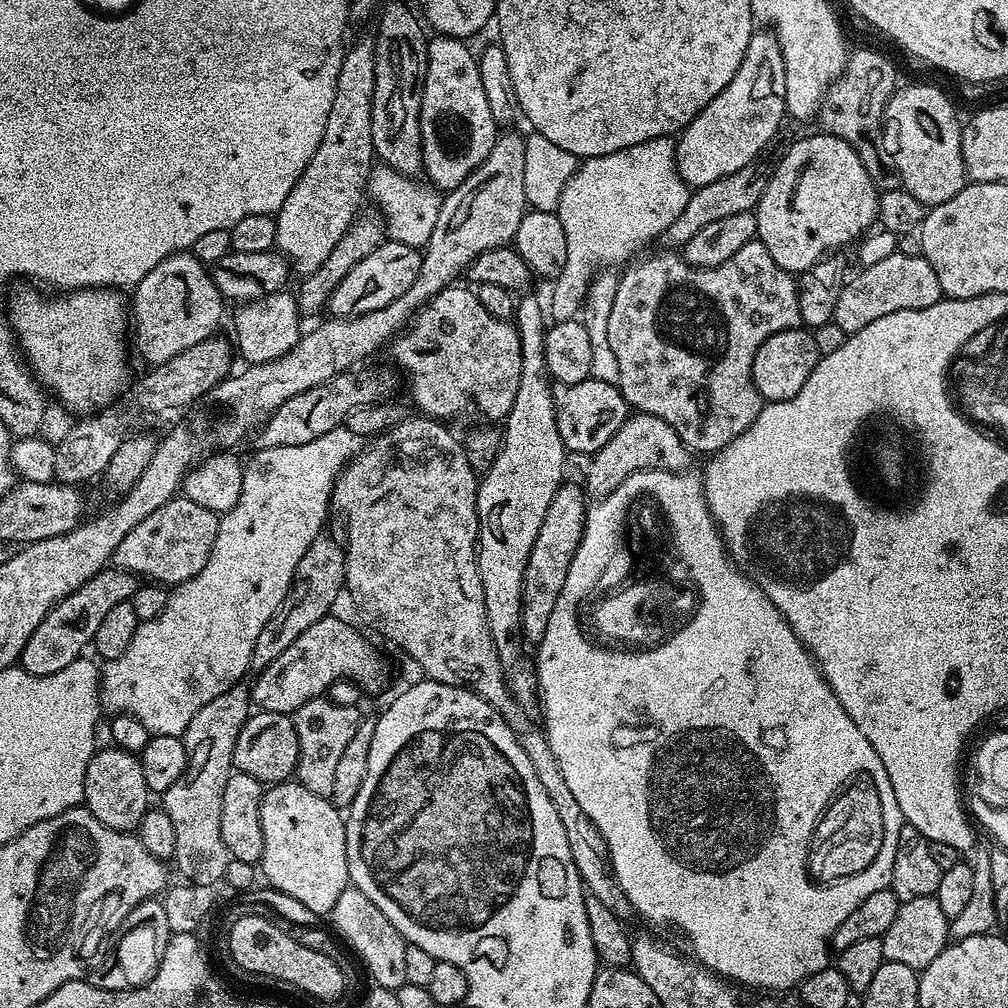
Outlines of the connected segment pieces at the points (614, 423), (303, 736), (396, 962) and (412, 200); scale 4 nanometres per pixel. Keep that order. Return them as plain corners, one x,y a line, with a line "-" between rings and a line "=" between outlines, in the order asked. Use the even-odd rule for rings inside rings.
589,378
577,384
559,385
555,389
554,399
556,401
558,434
569,453
585,452
585,454
591,454
598,451
602,446
606,446
606,442
610,442
610,438
614,438
616,431
624,425
625,420
630,415
630,405
624,401
624,396
620,392
619,387
610,382
602,382
601,380
=
327,698
307,700
296,711
291,713
294,730
298,734
298,762
295,779
306,790
319,796
331,797
334,790
334,773
350,738
354,738
354,730
358,730
362,719
361,709
355,704
338,706
=
351,886
342,890
342,894
338,894
338,902
334,902
330,919
333,924
331,927
338,933
339,939
355,953
363,971
365,968
372,975
371,983
375,987
400,990
400,987
408,984
405,965
406,941
400,931
388,921
386,914
382,914
382,910
378,910
378,906
374,906
374,902
370,902
370,898
362,894
362,890
=
380,164
369,173
367,191
369,199
376,202
375,207
384,219
387,237
419,249
428,244
443,204
441,195
435,189
420,182

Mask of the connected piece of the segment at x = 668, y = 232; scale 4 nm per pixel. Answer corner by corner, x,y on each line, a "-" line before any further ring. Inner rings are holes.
777,138
771,140
769,144
761,150
742,170
734,170
734,174
726,174
726,178
718,178
718,182
710,182
706,186
695,189
689,195
686,202
686,210
666,226
662,237
663,247
668,250
683,249
685,244
702,230
702,226
707,226
710,222
718,222
718,218
727,218
730,214
742,214
755,209
756,204
766,194
766,186
770,186
770,178
778,166
778,162
784,157
785,141

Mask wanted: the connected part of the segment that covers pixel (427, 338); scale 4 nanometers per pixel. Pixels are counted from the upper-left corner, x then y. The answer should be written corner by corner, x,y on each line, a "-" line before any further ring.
449,286
429,300
408,325
406,334
391,341
390,349
396,355
395,363
408,371
408,380
412,383
412,400
419,411
429,418
448,422
451,416
460,416
463,412
472,412
477,408
484,412
485,421
500,422
514,406
514,394
518,394
518,382
522,378
522,350
520,335
515,323
494,318
482,302
478,302
471,287
456,288

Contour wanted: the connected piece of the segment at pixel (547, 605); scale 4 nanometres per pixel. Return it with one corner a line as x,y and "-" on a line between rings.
571,482
561,484
550,502
550,510
546,510
546,518
542,518
542,530
538,530
538,538
534,538
534,550
530,550
522,582
520,611
520,631
529,645
532,643
532,646
538,646
542,642
542,634
546,634
546,626
550,623
550,613
558,603
558,594
562,594
562,586
566,586
570,562
582,542
584,533
584,500
586,501
586,492
581,485
579,488

